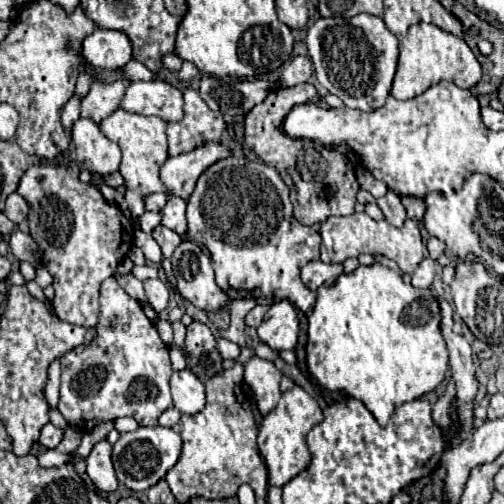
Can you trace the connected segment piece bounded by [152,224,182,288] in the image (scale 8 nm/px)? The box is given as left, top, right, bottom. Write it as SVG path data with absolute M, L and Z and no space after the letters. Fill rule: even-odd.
M162 224L157 226L156 230L153 230L152 236L154 240L160 244L160 248L162 248L163 260L161 265L165 271L168 282L175 288L176 280L172 273L170 254L172 254L172 252L174 252L174 248L182 242L182 238L180 238L174 230L170 230L166 228L166 226L162 226Z

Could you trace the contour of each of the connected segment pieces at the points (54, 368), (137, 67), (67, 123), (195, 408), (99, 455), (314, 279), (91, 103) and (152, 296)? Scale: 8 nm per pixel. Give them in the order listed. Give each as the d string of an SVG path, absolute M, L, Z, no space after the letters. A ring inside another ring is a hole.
M60 358L52 362L48 368L48 384L46 384L46 400L50 406L58 404L58 386L60 386Z
M130 60L128 64L124 64L120 68L120 72L128 78L128 80L156 80L158 76L154 72L150 72L144 64L140 64L138 60Z
M74 94L68 104L64 106L64 114L62 114L62 124L64 128L72 128L72 124L76 122L76 118L80 118L80 96Z
M180 370L174 372L170 378L174 408L184 414L196 414L204 410L204 384L190 372Z
M102 440L94 444L90 456L86 458L88 464L86 472L102 492L114 492L118 488L110 454L112 454L112 444L108 440Z
M320 260L308 262L302 268L302 282L310 290L318 290L322 284L332 284L342 274L342 264L324 264Z
M94 80L90 92L82 98L82 116L92 118L94 122L104 120L108 114L118 110L120 98L124 96L126 88L128 88L126 80L116 80L112 84Z
M148 278L144 280L144 290L146 290L146 298L152 304L152 308L156 312L162 312L168 306L168 286L166 282L162 282L160 278Z

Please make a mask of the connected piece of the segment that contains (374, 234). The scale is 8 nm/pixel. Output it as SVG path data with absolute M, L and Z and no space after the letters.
M366 212L364 214L350 214L350 216L332 216L320 226L322 236L322 256L324 262L344 262L350 256L358 254L380 254L384 258L390 258L398 264L402 274L414 274L418 264L424 258L424 244L420 238L420 222L418 220L406 220L404 228L394 228L386 220L376 222Z

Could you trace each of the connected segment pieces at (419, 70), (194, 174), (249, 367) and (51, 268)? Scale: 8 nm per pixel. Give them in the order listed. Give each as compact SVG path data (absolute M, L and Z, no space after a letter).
M420 22L412 26L406 36L400 38L400 58L390 94L396 100L408 100L422 94L424 90L438 84L440 80L454 82L462 88L472 88L480 82L480 78L482 78L480 62L476 60L474 52L460 36L448 34L434 24Z
M204 142L196 150L168 158L160 170L160 180L168 192L184 200L190 198L198 176L214 162L228 158L230 148L224 142Z
M252 356L250 362L246 364L244 382L252 388L258 412L262 416L266 416L270 410L274 410L282 396L280 378L282 378L282 372L274 366L274 362Z
M74 160L62 162L58 166L42 164L28 168L26 174L20 180L18 194L24 196L24 200L30 204L28 212L28 224L30 224L30 236L36 238L36 244L42 252L42 264L48 268L48 272L54 276L54 290L56 296L52 300L56 316L62 322L78 324L78 326L96 326L98 322L98 290L100 284L116 274L116 266L120 260L130 252L132 238L134 238L134 226L132 220L128 220L118 206L112 206L104 200L102 192L92 186L78 180L80 166Z

